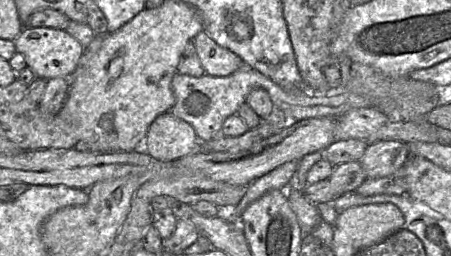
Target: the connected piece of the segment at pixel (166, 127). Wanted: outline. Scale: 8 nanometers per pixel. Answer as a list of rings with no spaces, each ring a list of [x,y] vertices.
[[[168,111],[151,124],[143,150],[157,160],[171,161],[193,153],[200,144],[194,128]]]

